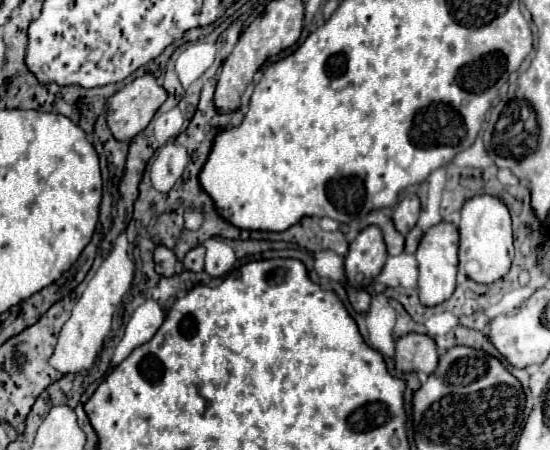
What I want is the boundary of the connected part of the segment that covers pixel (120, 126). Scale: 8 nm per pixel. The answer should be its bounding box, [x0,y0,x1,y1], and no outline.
[106,74,168,142]

